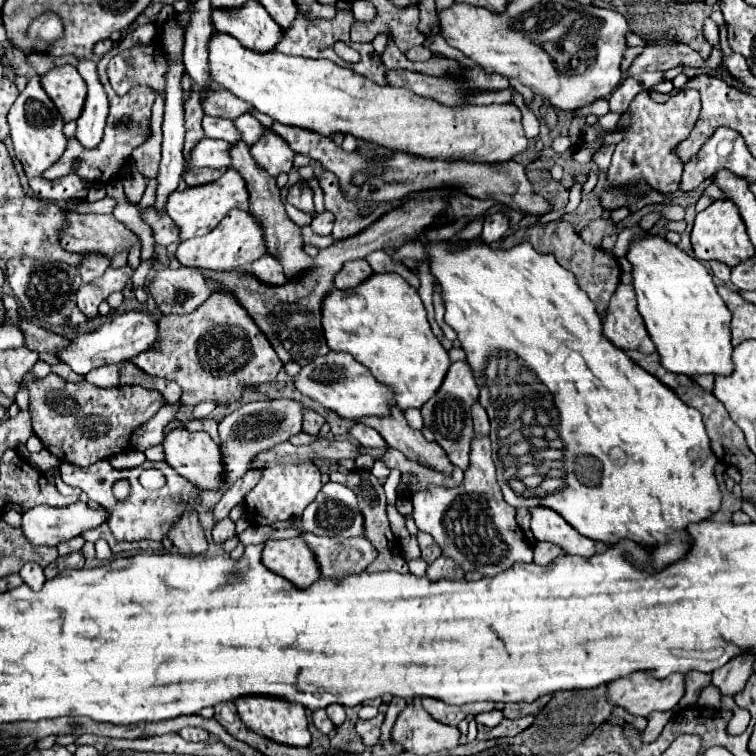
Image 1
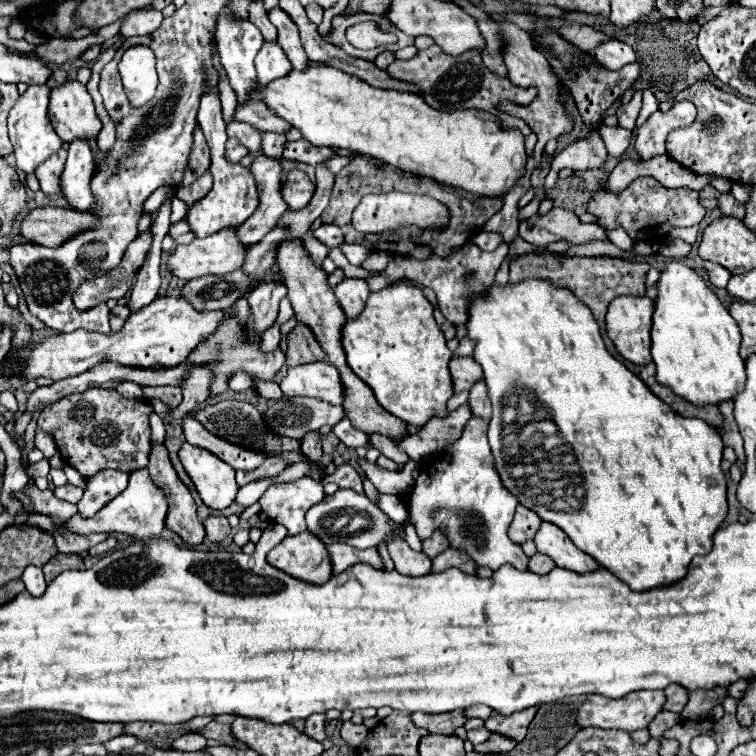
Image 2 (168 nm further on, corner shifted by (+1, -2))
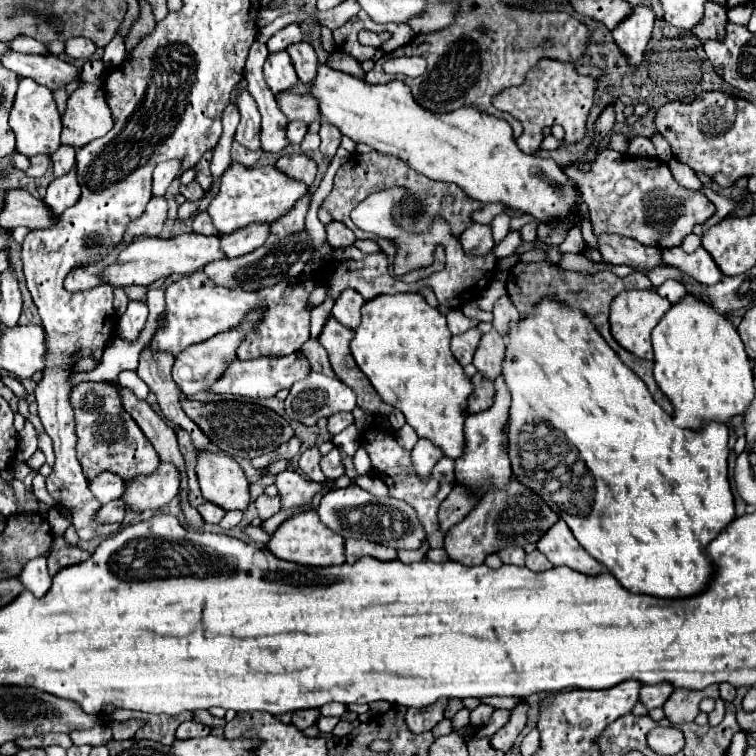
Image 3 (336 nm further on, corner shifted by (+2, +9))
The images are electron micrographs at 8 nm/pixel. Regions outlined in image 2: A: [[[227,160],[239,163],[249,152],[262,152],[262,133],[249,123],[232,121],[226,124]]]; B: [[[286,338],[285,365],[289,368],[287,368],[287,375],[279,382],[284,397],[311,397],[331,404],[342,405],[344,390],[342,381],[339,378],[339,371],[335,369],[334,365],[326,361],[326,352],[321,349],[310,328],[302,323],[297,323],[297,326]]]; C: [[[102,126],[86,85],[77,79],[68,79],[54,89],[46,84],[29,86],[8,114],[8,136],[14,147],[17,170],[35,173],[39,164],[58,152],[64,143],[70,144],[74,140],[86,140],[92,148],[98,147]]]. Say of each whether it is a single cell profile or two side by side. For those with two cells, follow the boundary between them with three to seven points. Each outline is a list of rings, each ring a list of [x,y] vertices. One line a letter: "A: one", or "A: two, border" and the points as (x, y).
A: two, border (228, 138), (235, 136), (249, 151)
B: two, border (325, 361), (313, 361), (289, 367)
C: two, border (50, 89), (47, 114), (54, 131), (63, 143)

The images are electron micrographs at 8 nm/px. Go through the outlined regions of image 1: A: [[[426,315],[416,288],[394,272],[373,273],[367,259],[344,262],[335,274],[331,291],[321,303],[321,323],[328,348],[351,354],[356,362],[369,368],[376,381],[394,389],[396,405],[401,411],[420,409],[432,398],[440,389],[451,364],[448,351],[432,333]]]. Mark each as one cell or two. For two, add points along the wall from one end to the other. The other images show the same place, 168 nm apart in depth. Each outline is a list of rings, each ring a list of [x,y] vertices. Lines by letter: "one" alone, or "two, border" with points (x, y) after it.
A: two, border (373, 273), (350, 288), (332, 287)

